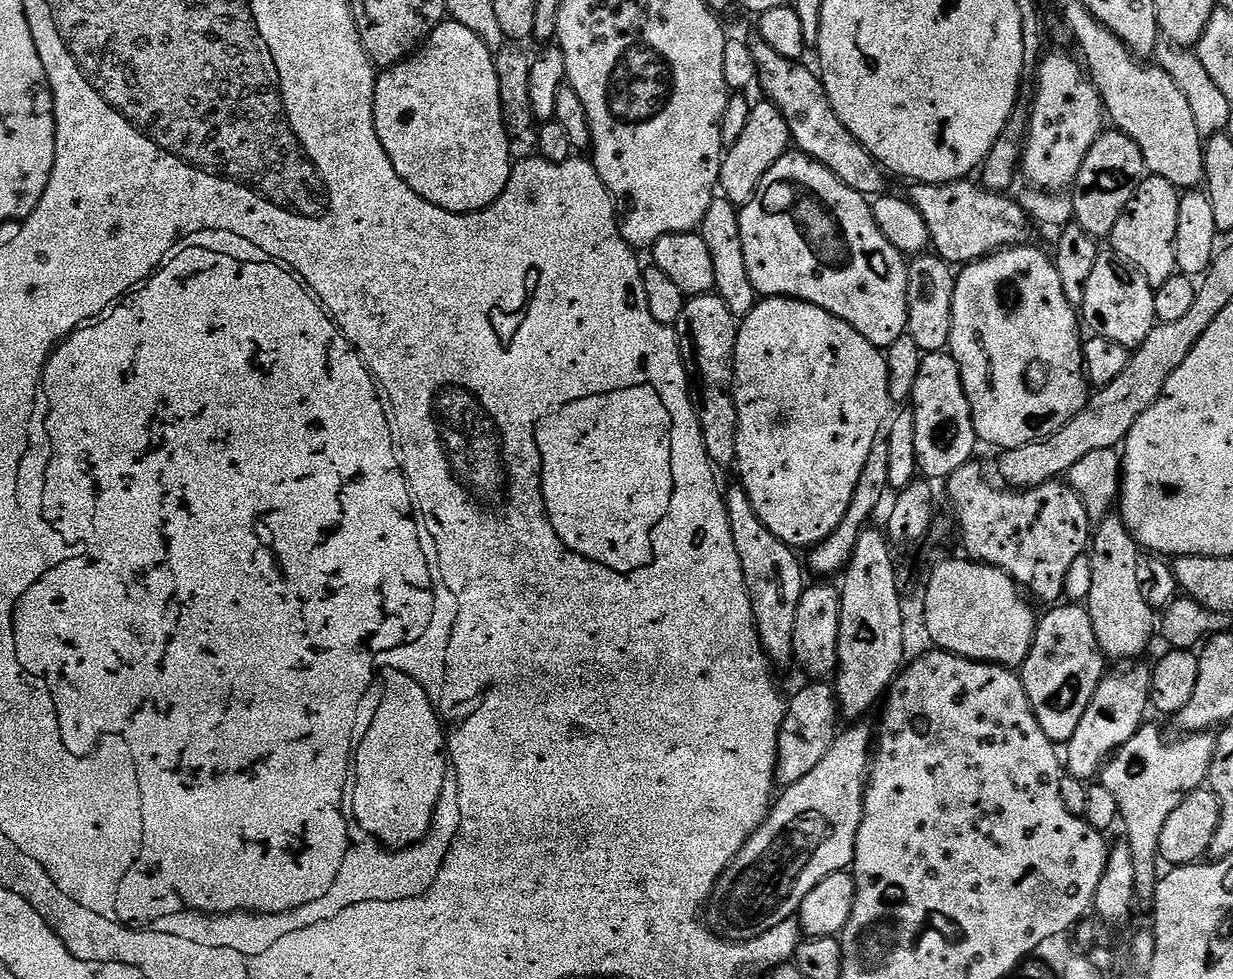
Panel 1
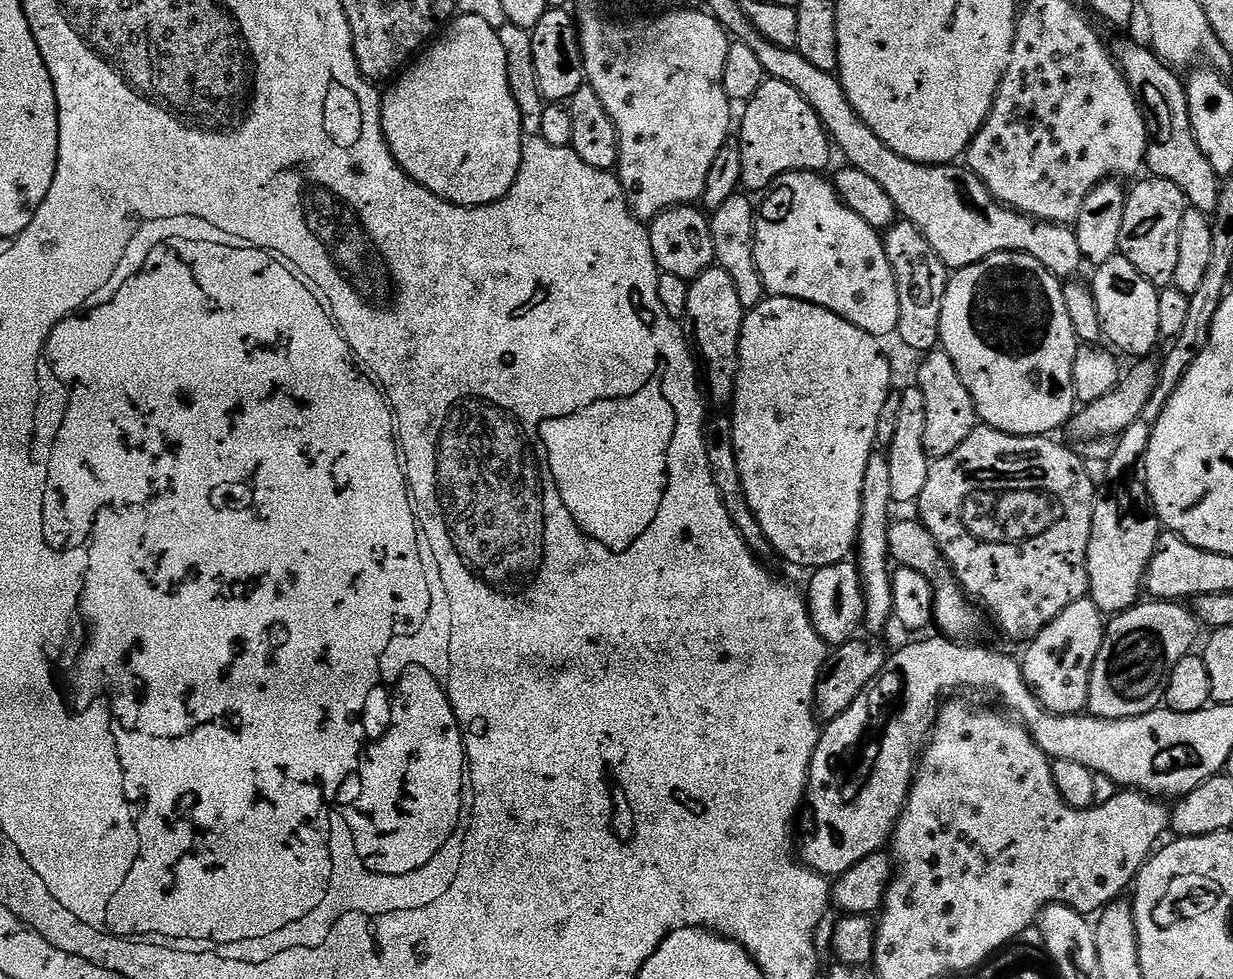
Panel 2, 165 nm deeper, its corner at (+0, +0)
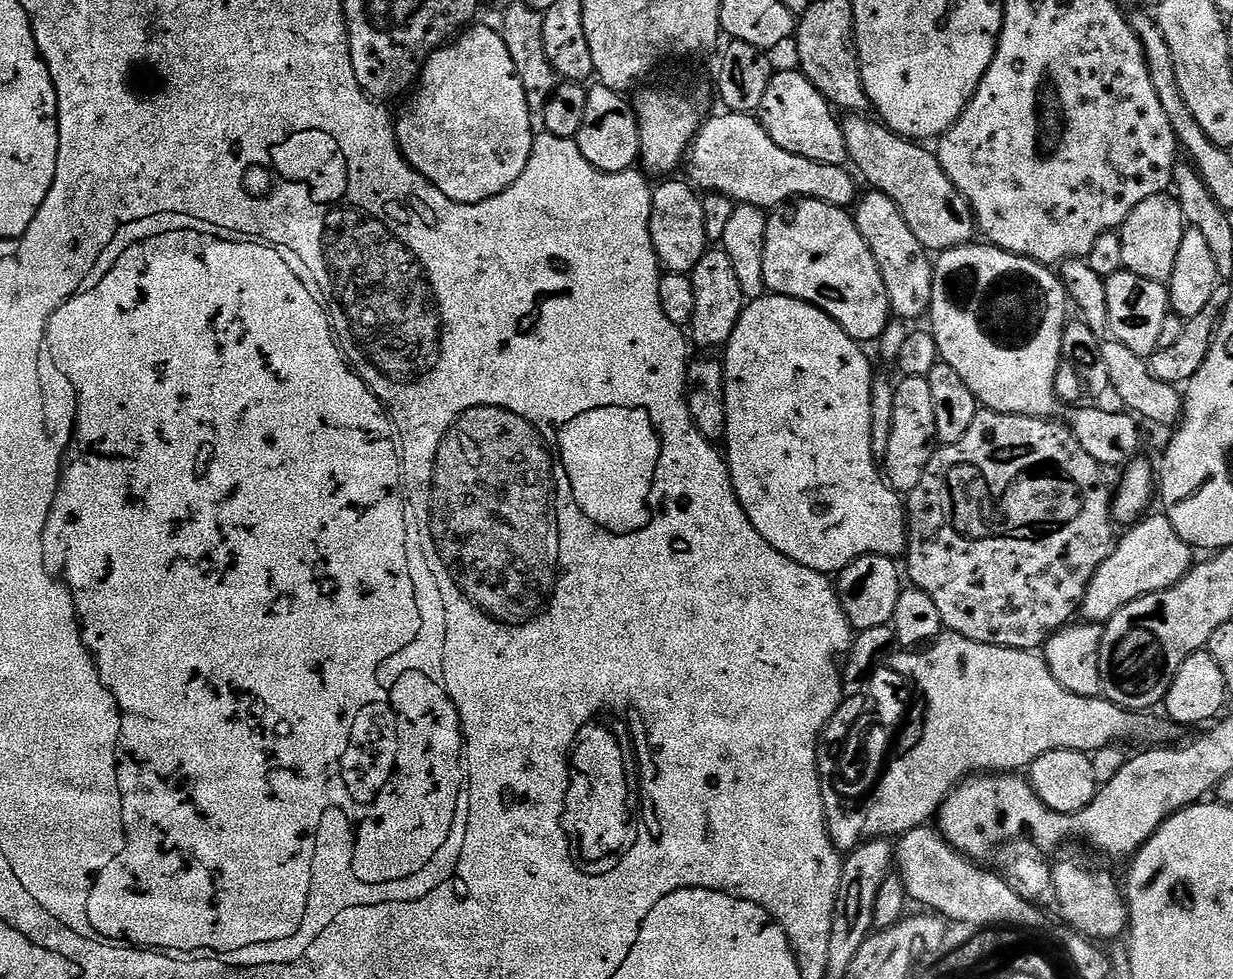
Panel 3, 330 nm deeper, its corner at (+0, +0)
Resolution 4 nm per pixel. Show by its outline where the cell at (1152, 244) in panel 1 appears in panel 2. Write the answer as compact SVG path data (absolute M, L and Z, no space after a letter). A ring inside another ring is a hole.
M1159 178L1147 179L1136 182L1141 184L1134 185L1127 193L1126 214L1122 214L1119 255L1125 256L1130 266L1134 266L1134 270L1138 270L1142 278L1149 280L1159 290L1172 284L1174 270L1178 270L1178 234L1182 234L1182 218L1186 211L1186 201L1182 190L1178 190L1174 182Z

